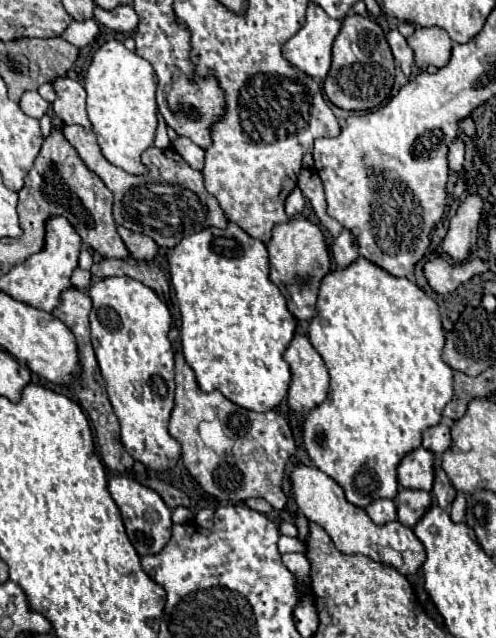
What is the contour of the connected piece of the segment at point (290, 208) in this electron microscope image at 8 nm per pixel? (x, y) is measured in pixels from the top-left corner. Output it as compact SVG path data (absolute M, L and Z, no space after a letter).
M295 187L295 189L291 191L291 195L287 197L285 213L287 213L289 217L295 217L295 215L299 215L299 213L303 211L303 205L305 205L305 197L303 197L301 189L299 189L299 187Z

